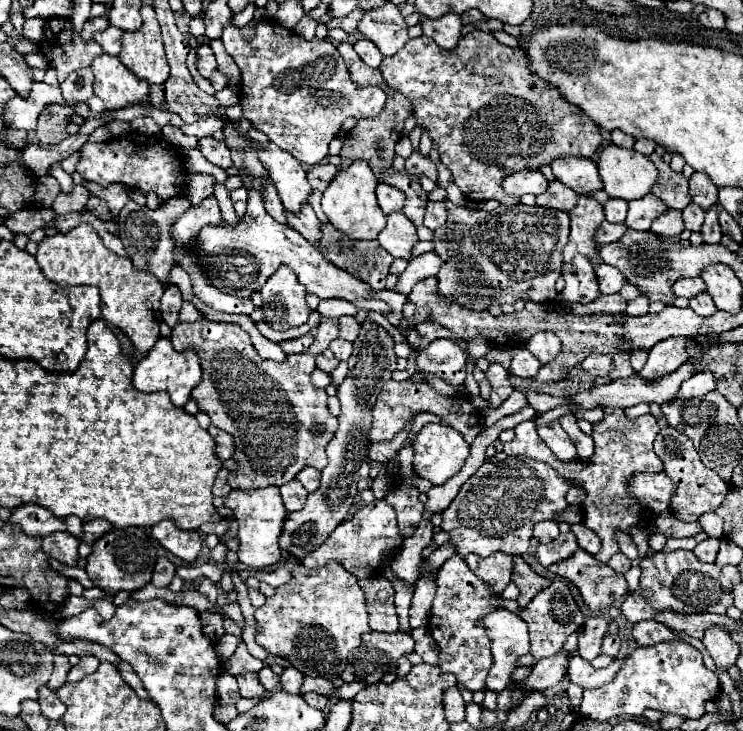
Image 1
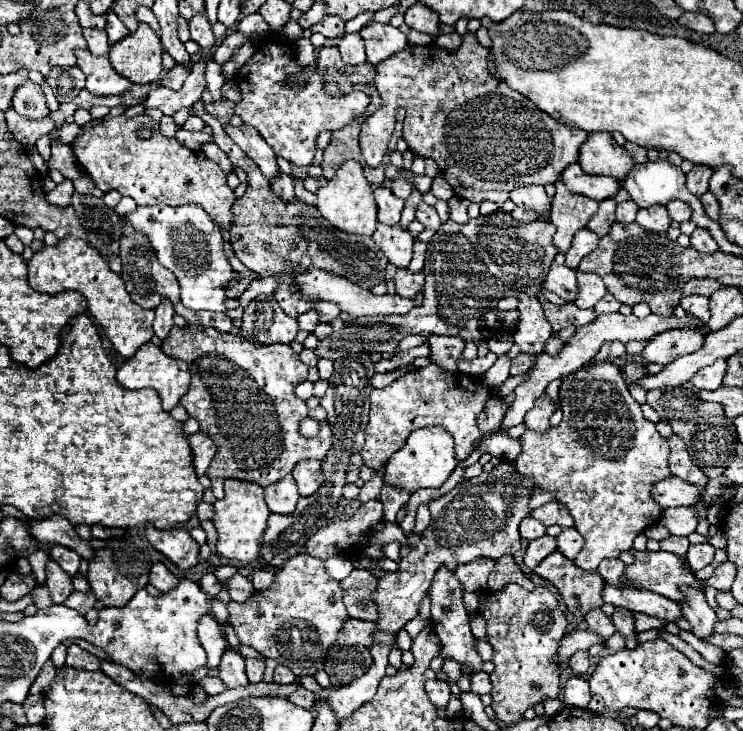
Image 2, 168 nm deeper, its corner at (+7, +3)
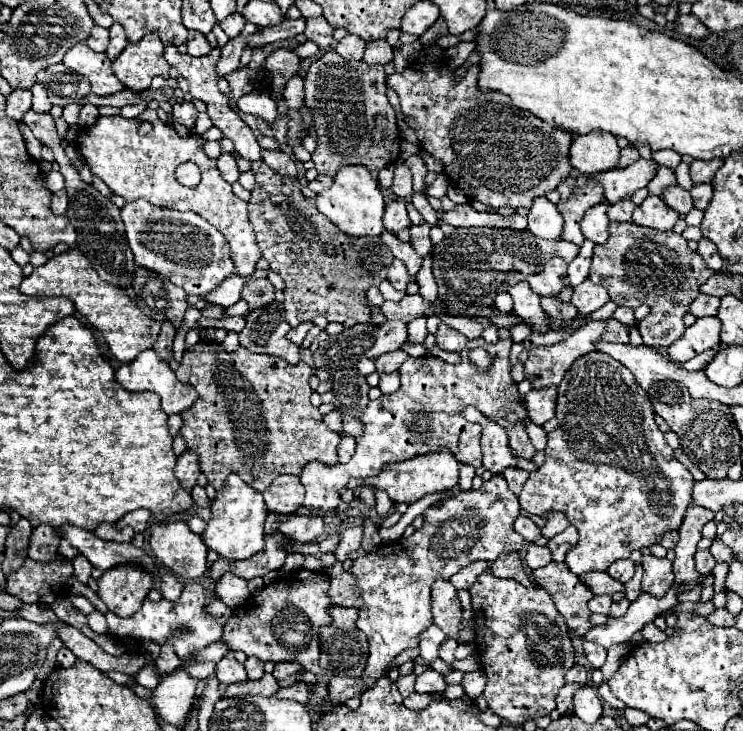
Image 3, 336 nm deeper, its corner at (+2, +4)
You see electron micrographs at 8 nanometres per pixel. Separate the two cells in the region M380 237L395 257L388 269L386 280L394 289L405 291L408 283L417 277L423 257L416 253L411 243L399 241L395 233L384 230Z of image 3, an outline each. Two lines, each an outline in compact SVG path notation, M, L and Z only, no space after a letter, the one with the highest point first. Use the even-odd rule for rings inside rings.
M384 230L380 237L382 242L390 249L392 255L406 264L406 270L409 272L410 278L416 278L420 266L422 266L423 257L420 257L420 255L416 253L411 243L399 241L396 234L390 233L388 230Z
M394 258L388 269L386 280L391 283L394 289L405 291L406 286L413 278L410 278L409 272L406 270L406 264L402 260Z

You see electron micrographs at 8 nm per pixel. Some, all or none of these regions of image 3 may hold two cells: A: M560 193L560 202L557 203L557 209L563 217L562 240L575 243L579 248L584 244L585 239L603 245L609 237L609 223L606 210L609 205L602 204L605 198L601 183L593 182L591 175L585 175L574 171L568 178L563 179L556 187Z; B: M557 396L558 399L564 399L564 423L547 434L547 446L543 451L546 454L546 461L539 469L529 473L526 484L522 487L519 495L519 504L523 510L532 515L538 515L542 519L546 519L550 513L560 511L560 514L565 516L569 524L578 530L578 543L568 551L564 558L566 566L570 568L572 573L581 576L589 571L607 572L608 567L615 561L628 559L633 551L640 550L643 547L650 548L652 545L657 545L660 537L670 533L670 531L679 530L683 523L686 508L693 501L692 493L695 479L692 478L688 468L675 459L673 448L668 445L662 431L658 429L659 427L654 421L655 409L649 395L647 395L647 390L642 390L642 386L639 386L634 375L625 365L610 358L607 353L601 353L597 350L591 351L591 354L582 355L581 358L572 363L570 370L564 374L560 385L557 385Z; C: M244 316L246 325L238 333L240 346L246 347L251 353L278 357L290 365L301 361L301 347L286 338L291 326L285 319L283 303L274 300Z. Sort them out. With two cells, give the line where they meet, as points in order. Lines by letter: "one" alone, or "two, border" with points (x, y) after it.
A: two, border (601, 202), (594, 204), (580, 221), (581, 234), (585, 238)
B: one
C: one

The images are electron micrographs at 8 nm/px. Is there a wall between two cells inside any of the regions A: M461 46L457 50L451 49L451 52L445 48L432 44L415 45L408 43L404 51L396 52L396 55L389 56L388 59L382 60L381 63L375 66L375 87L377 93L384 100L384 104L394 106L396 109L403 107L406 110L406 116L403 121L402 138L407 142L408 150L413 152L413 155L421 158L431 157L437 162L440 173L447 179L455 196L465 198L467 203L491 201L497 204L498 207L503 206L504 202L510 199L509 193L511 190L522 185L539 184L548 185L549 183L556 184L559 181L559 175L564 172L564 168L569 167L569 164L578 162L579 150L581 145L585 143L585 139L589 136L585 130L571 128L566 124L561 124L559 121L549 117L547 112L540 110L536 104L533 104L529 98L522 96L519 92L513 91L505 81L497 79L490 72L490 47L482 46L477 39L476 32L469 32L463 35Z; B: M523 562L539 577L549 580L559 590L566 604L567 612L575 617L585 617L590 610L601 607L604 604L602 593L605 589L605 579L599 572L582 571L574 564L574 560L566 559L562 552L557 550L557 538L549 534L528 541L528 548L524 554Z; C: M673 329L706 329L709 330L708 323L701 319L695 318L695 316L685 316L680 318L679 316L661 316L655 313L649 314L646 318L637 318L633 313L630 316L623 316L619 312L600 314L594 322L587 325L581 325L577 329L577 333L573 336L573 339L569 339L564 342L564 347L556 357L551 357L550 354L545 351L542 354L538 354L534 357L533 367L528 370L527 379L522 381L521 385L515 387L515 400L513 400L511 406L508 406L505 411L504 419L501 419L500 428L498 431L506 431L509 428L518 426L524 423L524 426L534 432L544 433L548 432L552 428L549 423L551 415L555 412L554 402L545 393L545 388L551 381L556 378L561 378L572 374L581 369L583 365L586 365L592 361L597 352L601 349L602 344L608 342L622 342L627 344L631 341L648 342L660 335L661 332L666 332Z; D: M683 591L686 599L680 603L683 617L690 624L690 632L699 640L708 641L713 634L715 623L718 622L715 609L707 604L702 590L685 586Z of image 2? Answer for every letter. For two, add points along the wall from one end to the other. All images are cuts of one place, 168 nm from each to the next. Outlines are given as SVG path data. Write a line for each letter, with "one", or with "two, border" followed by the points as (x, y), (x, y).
A: one
B: two, border (556, 550), (549, 553), (533, 570)
C: two, border (544, 393), (536, 399), (535, 403), (524, 414), (524, 422)
D: one

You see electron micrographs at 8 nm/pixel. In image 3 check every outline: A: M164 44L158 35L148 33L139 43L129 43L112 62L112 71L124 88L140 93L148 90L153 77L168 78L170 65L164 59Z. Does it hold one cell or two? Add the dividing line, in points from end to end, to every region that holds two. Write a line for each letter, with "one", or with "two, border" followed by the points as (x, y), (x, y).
A: one

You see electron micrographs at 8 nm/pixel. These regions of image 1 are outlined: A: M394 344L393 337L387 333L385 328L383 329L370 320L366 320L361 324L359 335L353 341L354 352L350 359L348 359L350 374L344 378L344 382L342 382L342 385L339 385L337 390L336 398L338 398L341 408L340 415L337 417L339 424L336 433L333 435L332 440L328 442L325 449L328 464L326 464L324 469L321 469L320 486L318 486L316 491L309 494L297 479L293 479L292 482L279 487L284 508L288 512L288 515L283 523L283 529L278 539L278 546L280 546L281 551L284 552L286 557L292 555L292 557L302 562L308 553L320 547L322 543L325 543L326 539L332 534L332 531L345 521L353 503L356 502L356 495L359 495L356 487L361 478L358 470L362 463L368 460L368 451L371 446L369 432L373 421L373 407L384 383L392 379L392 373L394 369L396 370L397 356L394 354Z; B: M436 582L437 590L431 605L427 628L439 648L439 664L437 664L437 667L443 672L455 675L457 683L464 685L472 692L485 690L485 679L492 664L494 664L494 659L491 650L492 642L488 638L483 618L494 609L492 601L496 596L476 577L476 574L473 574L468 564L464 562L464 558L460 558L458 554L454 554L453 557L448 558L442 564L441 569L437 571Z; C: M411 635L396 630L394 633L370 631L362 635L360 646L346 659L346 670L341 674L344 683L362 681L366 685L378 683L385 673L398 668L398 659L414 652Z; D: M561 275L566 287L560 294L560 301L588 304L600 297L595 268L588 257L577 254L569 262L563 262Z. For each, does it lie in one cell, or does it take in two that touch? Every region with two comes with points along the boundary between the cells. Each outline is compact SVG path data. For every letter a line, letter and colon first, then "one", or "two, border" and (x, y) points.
A: two, border (308, 494), (303, 506), (299, 510), (288, 512)
B: one
C: one
D: one

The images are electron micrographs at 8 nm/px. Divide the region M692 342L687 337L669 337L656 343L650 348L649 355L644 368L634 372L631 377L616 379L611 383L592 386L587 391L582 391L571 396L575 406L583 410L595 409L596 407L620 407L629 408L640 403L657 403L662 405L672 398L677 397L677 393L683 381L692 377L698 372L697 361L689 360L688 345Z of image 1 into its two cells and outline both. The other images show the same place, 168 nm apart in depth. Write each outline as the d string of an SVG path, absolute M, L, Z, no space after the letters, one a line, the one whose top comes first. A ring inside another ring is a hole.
M669 337L650 348L644 368L638 373L647 381L656 381L664 375L676 371L689 360L688 345L692 342L687 337Z
M688 360L686 363L682 364L681 367L678 367L676 371L672 371L672 373L668 375L664 375L661 379L657 379L656 381L647 381L642 378L642 376L634 372L631 377L616 379L611 383L592 386L591 389L587 391L582 391L578 394L574 394L571 396L573 401L575 402L575 406L578 408L582 408L583 410L595 409L596 407L620 407L620 408L629 408L633 405L639 405L640 403L657 403L658 405L662 405L667 401L672 400L672 398L677 397L677 393L682 386L683 381L692 377L692 375L698 372L697 361Z

